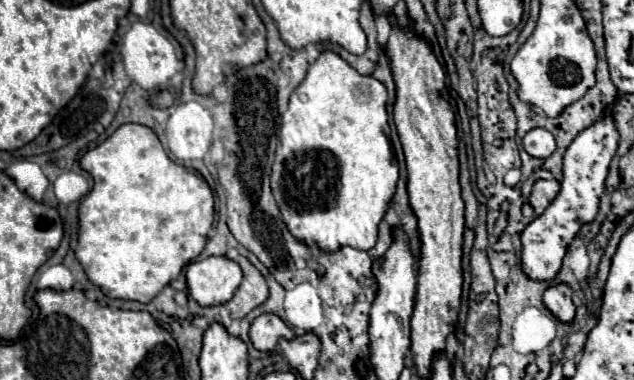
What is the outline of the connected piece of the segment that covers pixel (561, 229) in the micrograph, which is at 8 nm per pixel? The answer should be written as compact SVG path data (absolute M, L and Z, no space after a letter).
M592 125L578 133L564 153L564 179L558 197L548 209L522 231L522 271L534 281L552 281L562 265L566 249L578 229L598 213L598 201L604 193L608 165L618 147L618 133L602 133L602 125Z

